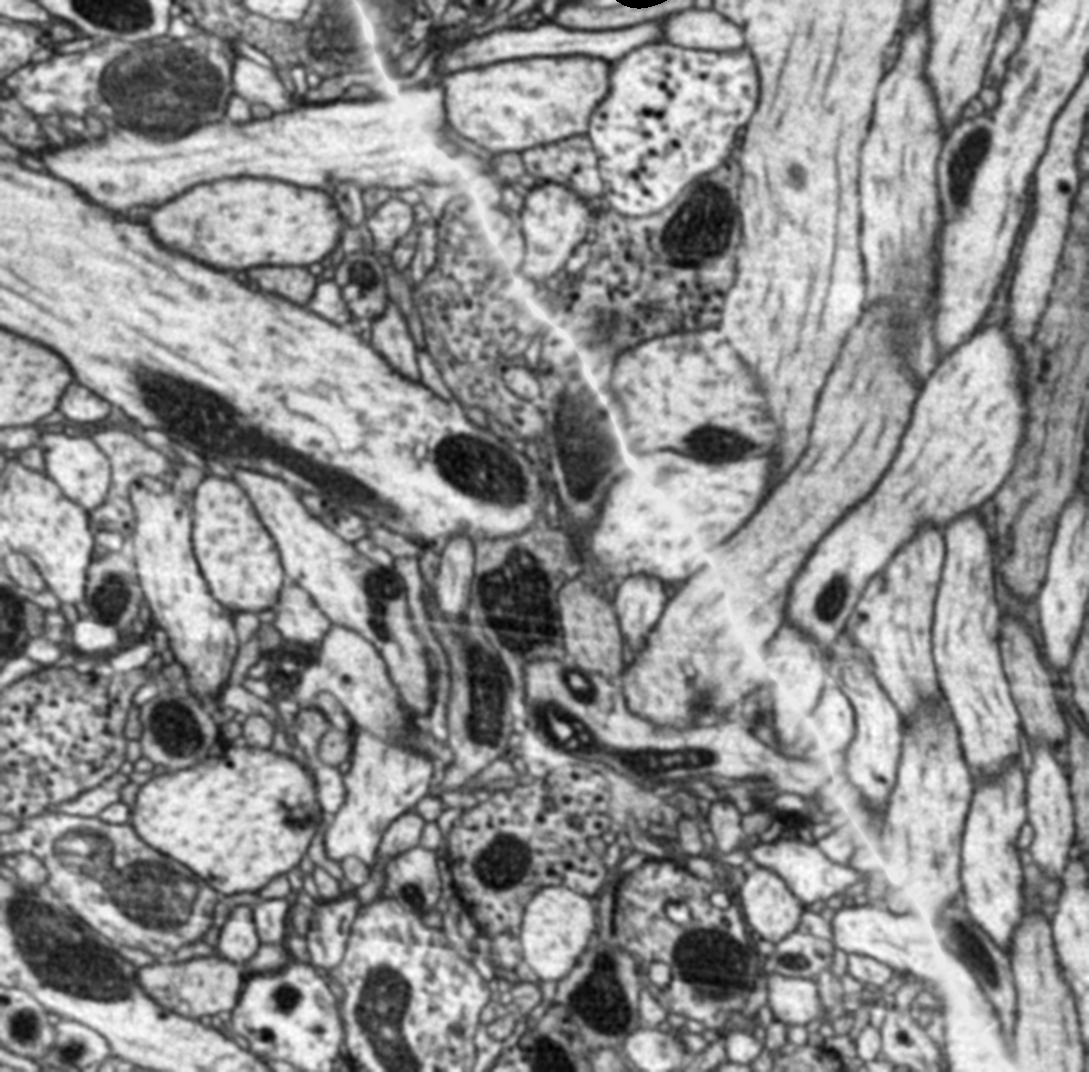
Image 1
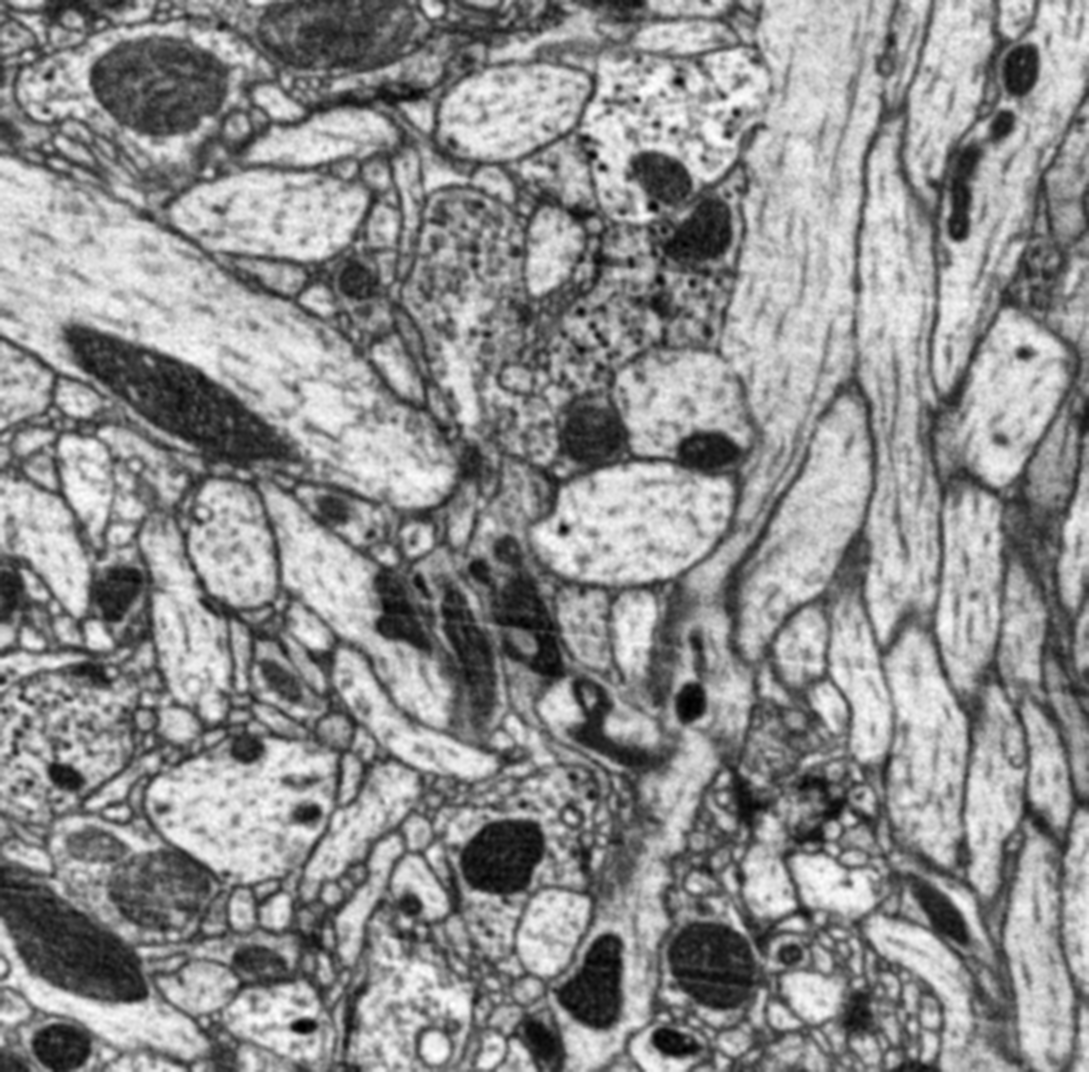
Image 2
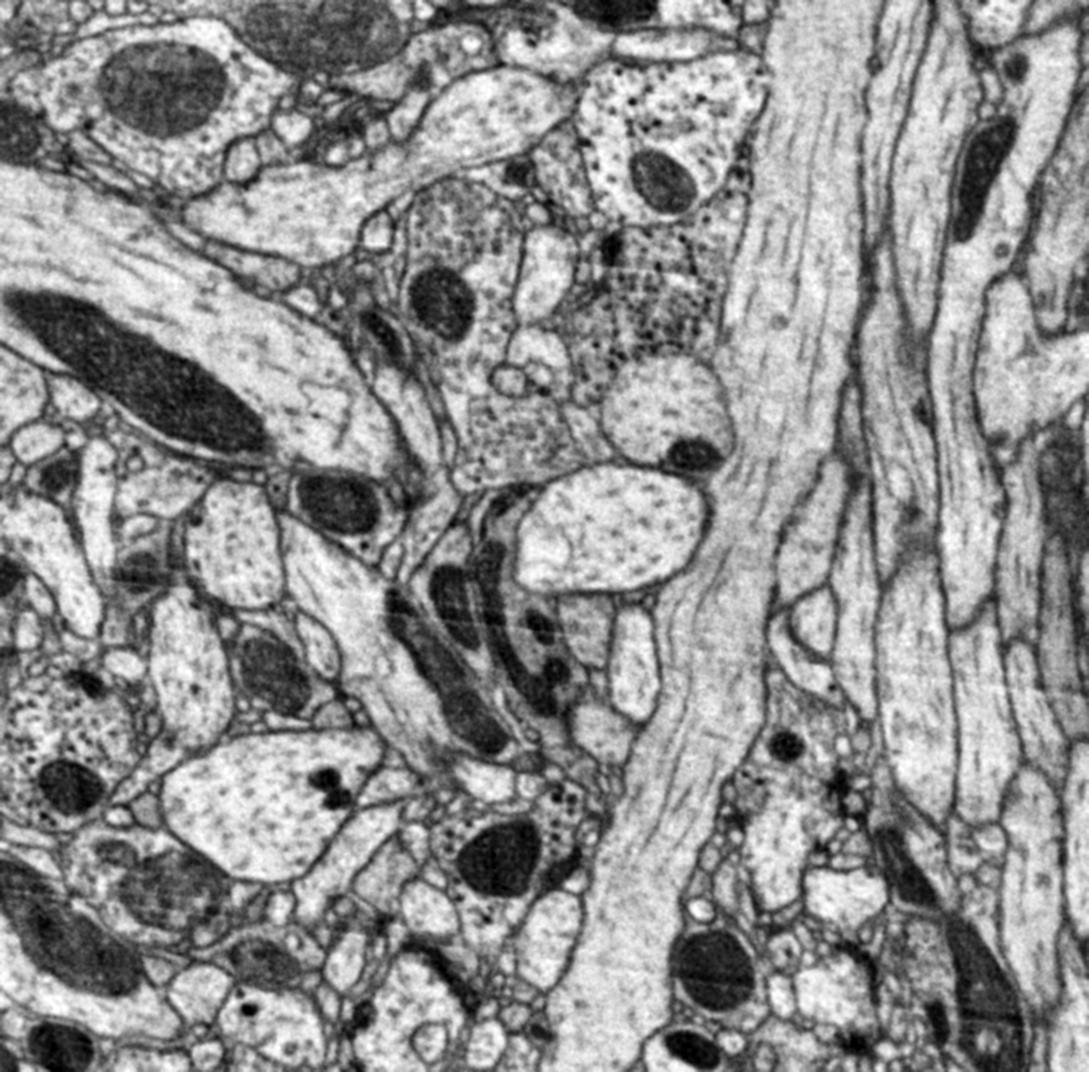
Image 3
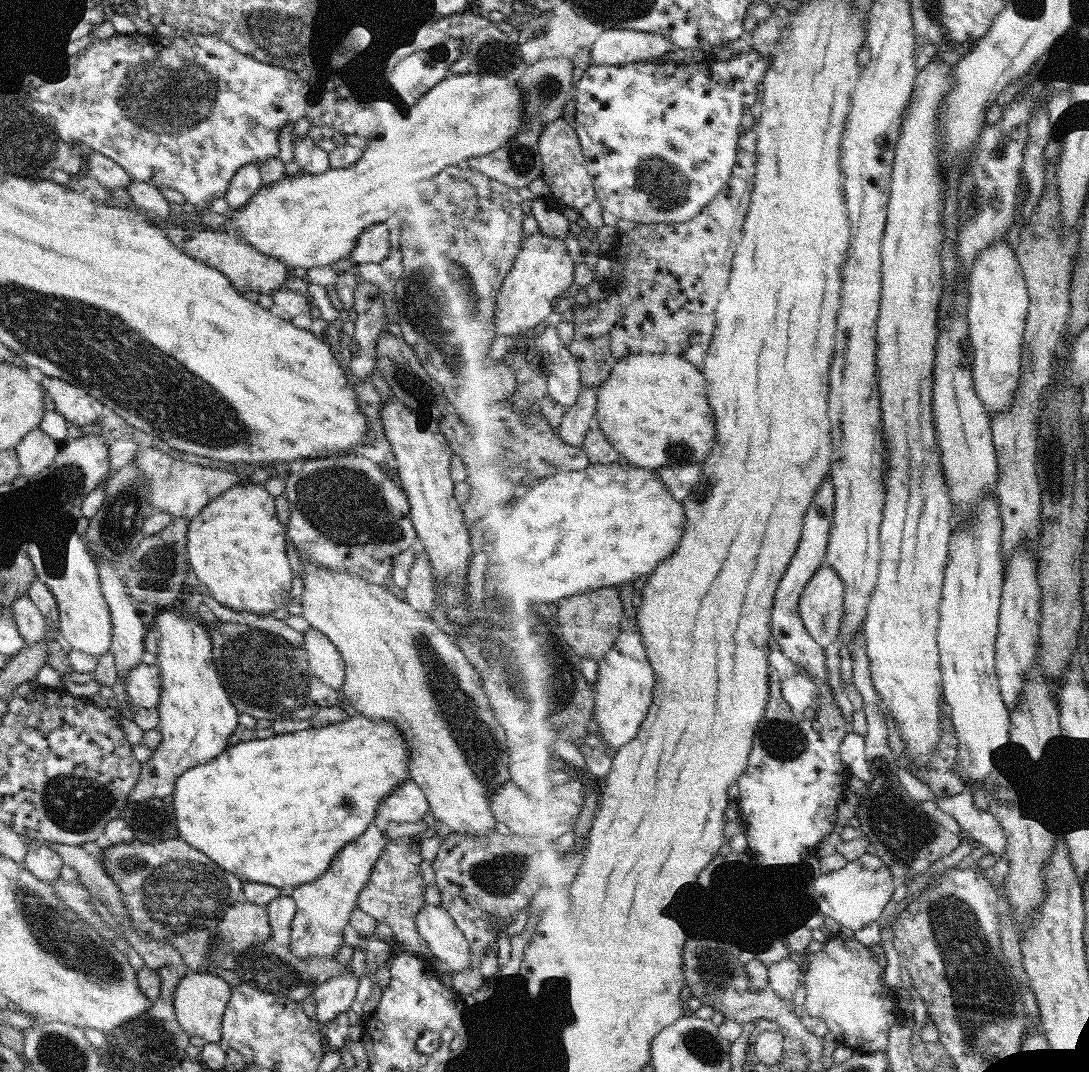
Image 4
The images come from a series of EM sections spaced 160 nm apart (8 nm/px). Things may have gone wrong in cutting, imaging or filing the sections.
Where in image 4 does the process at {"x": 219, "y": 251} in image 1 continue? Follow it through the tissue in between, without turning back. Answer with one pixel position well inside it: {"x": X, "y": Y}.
{"x": 311, "y": 221}

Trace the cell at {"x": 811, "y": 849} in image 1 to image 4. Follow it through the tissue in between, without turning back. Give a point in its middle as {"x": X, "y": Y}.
{"x": 856, "y": 896}

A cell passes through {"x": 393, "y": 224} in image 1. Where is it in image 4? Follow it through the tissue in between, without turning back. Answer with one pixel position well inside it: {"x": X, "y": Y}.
{"x": 374, "y": 246}

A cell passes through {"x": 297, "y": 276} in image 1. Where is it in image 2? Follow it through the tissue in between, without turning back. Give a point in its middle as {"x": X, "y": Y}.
{"x": 285, "y": 278}

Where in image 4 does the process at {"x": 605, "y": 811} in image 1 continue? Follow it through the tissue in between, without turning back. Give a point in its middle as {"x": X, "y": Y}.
{"x": 476, "y": 877}

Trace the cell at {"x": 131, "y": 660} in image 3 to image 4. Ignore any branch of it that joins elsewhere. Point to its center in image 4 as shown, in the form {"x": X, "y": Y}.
{"x": 143, "y": 685}

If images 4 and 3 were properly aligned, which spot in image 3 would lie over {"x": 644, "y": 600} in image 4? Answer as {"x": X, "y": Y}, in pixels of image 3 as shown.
{"x": 645, "y": 606}

